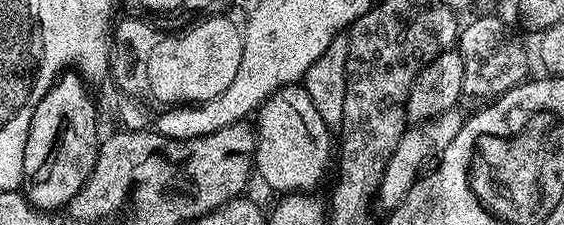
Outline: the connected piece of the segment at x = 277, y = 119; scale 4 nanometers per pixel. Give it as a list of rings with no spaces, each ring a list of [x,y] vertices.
[[[288,83],[272,91],[257,108],[259,127],[257,123],[257,138],[253,167],[273,190],[278,193],[307,193],[319,183],[319,178],[327,171],[327,162],[333,159],[333,135],[321,121],[317,109],[313,109],[313,101],[309,101],[309,93],[299,83]]]

